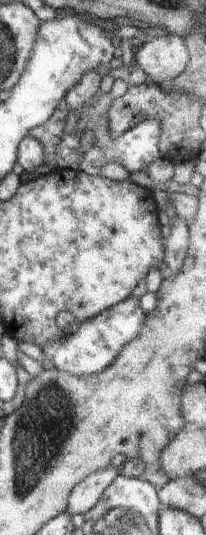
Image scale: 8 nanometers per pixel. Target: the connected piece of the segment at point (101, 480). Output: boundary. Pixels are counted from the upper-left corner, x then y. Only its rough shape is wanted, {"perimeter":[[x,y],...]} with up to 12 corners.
{"perimeter":[[114,467],[87,475],[70,494],[71,517],[97,506],[118,476]]}

